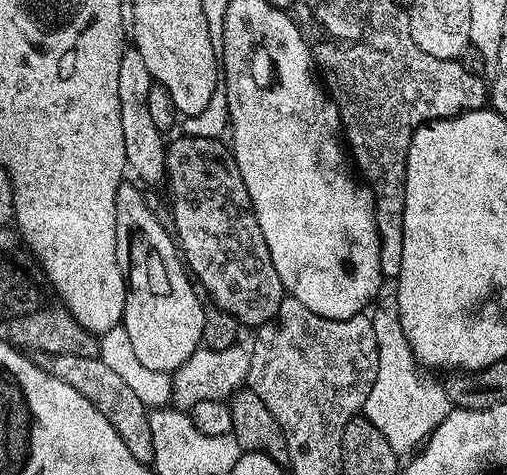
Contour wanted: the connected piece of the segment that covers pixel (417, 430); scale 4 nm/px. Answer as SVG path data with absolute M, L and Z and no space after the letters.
M380 294L374 300L369 318L377 337L377 377L373 377L373 389L369 389L369 397L365 397L361 415L377 425L381 437L389 441L396 455L403 457L414 452L433 434L437 425L441 425L453 410L453 405L442 382L434 383L429 376L422 375L427 373L421 370L421 364L409 345L409 337L405 337L405 329L401 329L401 313L395 294Z

